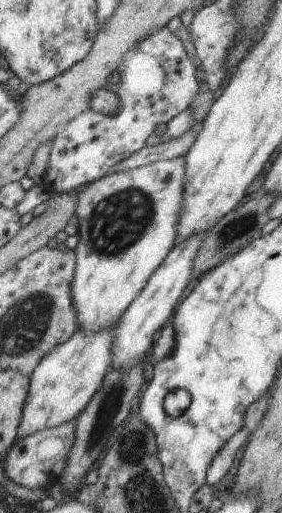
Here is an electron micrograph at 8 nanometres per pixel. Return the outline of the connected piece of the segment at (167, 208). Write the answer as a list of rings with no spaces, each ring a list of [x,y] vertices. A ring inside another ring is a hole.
[[[170,159],[126,172],[107,174],[93,183],[74,189],[79,243],[74,250],[75,275],[71,282],[71,297],[75,301],[78,327],[97,333],[101,329],[116,326],[124,311],[144,290],[148,279],[175,247],[185,174],[185,159]]]

